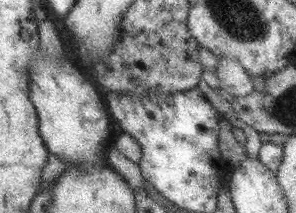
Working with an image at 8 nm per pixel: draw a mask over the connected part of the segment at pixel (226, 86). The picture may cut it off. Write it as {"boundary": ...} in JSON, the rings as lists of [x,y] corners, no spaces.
{"boundary":[[[229,56],[216,57],[218,65],[214,72],[223,90],[235,97],[246,97],[255,92],[252,76],[243,70],[237,60]]]}

